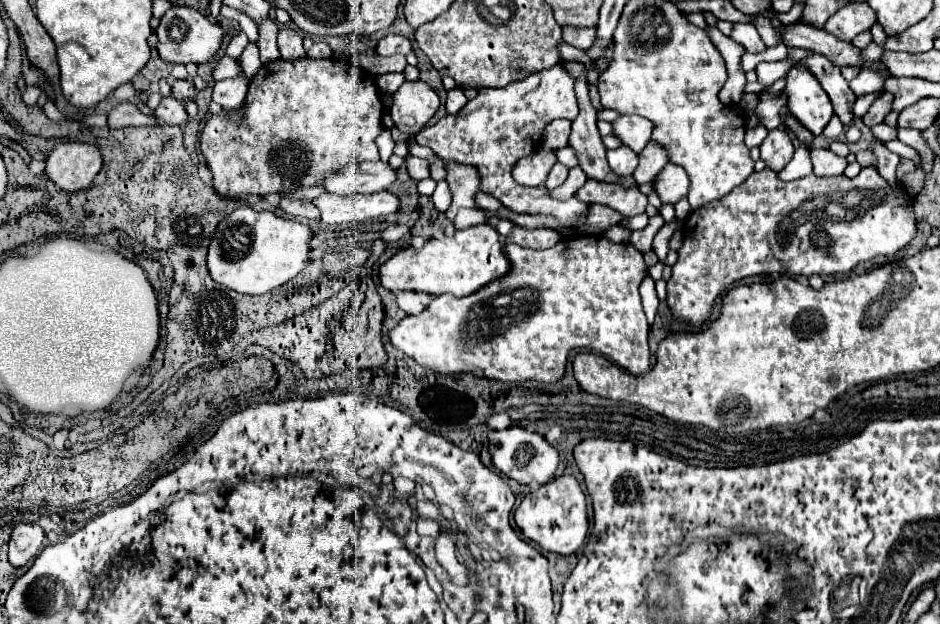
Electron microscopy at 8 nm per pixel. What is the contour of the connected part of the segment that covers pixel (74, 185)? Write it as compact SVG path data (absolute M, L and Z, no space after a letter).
M61 142L45 160L45 176L61 192L79 192L93 184L101 170L101 154L93 144Z

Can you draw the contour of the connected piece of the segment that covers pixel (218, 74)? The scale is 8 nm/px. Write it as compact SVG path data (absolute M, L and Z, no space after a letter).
M223 56L223 58L217 62L217 66L213 68L213 78L215 78L215 82L219 82L219 80L225 80L225 78L235 78L239 72L241 72L239 64L237 64L233 58Z

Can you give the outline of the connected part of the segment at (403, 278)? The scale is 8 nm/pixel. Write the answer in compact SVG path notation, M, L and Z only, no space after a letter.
M477 224L465 230L455 230L453 236L431 238L419 250L413 246L399 250L393 258L381 264L379 280L387 290L419 290L433 296L453 294L459 298L479 290L485 282L501 278L507 270L509 260L503 254L499 234L489 224Z

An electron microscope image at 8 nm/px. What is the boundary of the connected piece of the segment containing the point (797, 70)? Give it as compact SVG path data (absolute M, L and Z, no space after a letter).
M795 66L787 72L787 86L785 94L789 96L787 108L789 112L815 136L823 132L827 122L833 116L833 106L827 102L827 94L823 94L823 88L803 66Z

